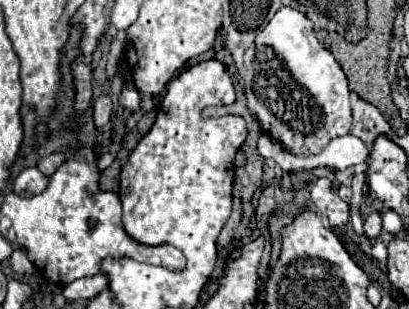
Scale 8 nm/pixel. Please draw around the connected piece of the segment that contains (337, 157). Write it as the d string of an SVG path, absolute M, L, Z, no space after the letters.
M347 133L341 137L335 137L317 157L293 157L289 153L285 153L287 159L283 159L283 163L287 165L289 161L297 163L297 171L299 169L315 169L315 167L331 167L331 169L347 169L359 163L365 163L369 159L369 151L365 147L363 141L359 141L359 137Z

